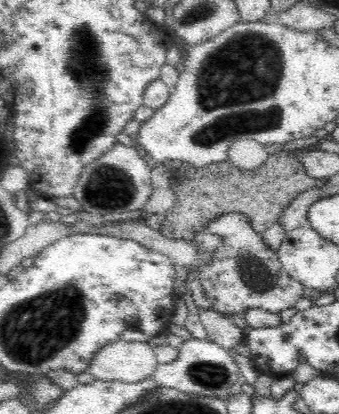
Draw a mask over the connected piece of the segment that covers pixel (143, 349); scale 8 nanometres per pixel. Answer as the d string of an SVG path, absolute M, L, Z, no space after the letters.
M118 341L104 345L87 371L96 380L140 383L156 371L158 364L150 343Z

